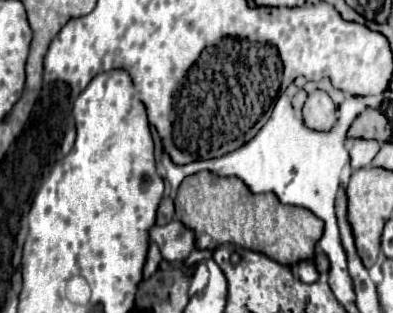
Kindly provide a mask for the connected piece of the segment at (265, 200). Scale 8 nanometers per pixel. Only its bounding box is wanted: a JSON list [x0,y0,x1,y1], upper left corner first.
[175,171,323,265]

